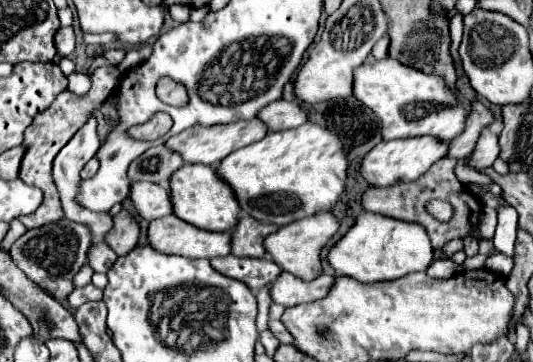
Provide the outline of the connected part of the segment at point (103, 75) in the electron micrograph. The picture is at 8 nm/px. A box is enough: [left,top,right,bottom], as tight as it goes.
[18,66,120,228]

